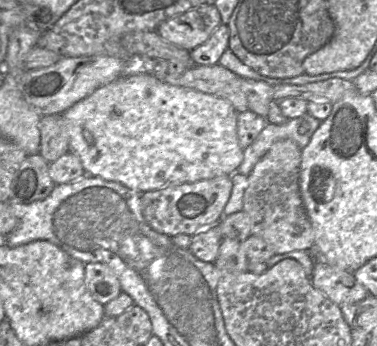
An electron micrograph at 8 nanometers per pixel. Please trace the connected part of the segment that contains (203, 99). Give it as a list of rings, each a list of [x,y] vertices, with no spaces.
[[[152,73],[122,74],[117,79],[95,89],[91,94],[62,113],[69,138],[69,151],[79,158],[85,173],[101,177],[104,180],[121,183],[140,193],[170,185],[191,183],[220,176],[231,176],[237,172],[237,168],[244,158],[244,149],[240,146],[237,136],[237,115],[238,112],[225,99],[198,90],[168,84]]]

